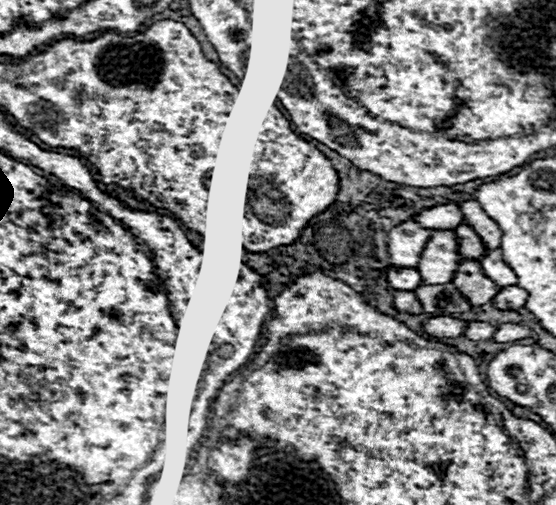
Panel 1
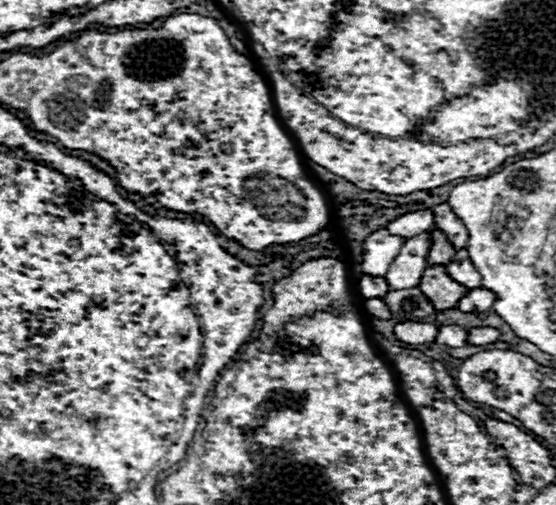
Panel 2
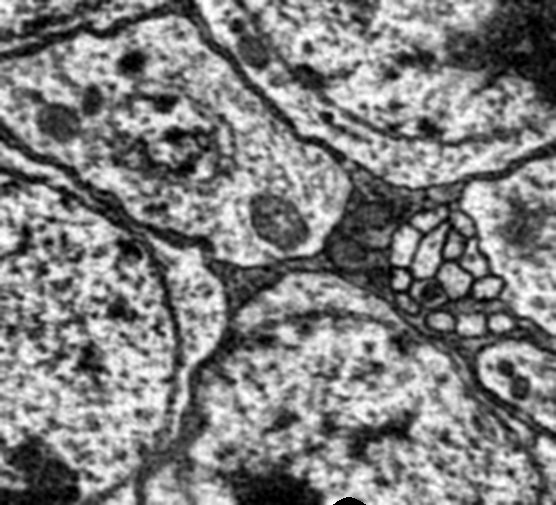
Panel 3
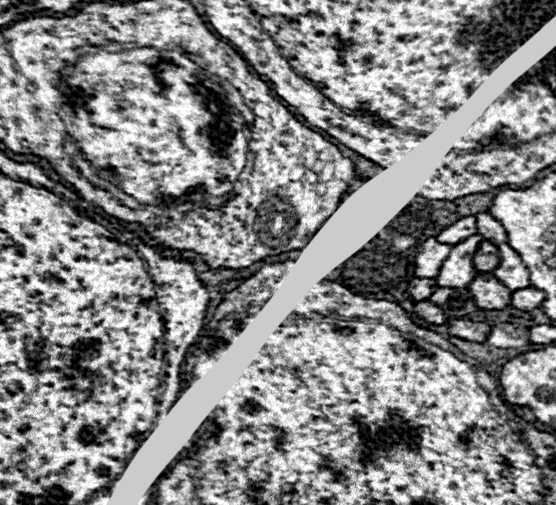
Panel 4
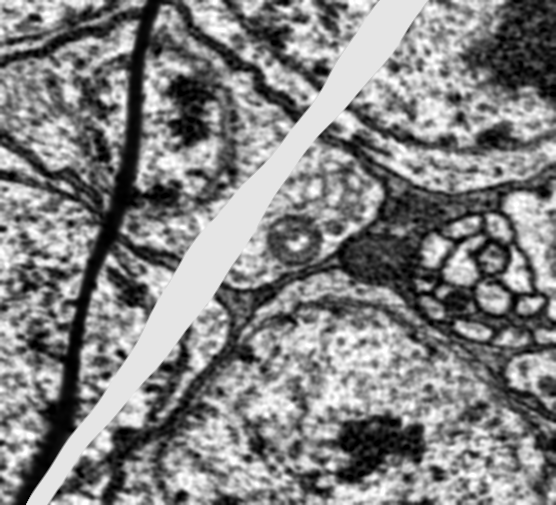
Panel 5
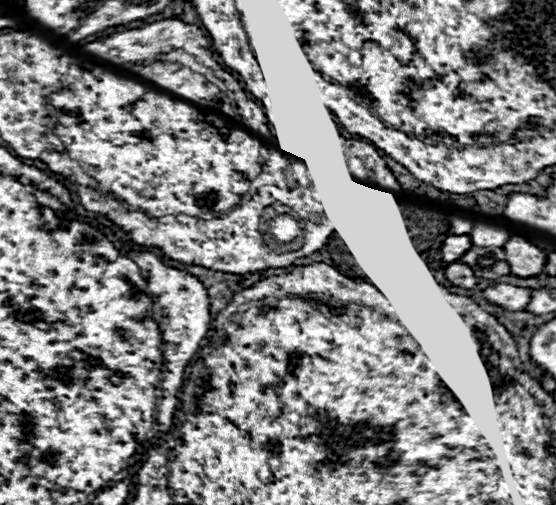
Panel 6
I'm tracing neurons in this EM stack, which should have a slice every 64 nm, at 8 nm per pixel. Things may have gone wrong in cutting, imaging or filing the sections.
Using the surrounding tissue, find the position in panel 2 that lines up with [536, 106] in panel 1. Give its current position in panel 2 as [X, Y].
[513, 107]

